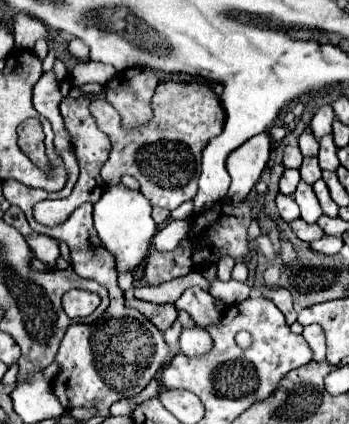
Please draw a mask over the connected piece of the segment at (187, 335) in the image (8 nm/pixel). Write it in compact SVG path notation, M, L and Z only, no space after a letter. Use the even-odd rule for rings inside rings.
M183 328L181 332L181 350L187 354L187 356L201 356L205 352L209 352L213 346L213 340L209 336L207 330L203 328Z

